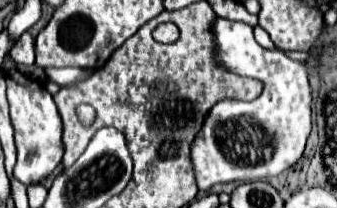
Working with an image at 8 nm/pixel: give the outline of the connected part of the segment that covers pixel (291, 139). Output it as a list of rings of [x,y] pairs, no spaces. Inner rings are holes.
[[[218,18],[214,24],[218,40],[218,62],[230,72],[250,72],[264,82],[264,90],[256,100],[222,100],[206,116],[202,130],[192,144],[192,162],[200,192],[208,192],[218,182],[252,182],[294,166],[304,152],[310,136],[312,88],[308,82],[308,66],[288,58],[282,50],[262,48],[252,34],[252,26]]]

